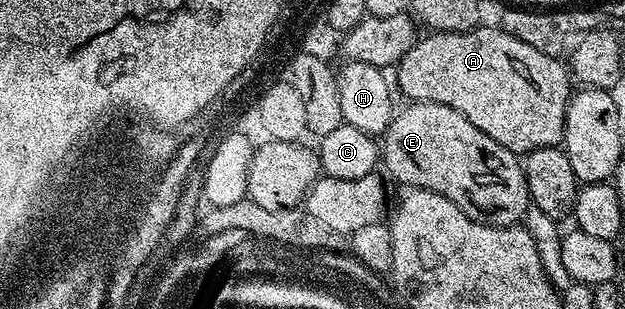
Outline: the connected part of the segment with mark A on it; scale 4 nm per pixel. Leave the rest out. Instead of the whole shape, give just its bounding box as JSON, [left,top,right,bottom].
[394,26,573,154]

